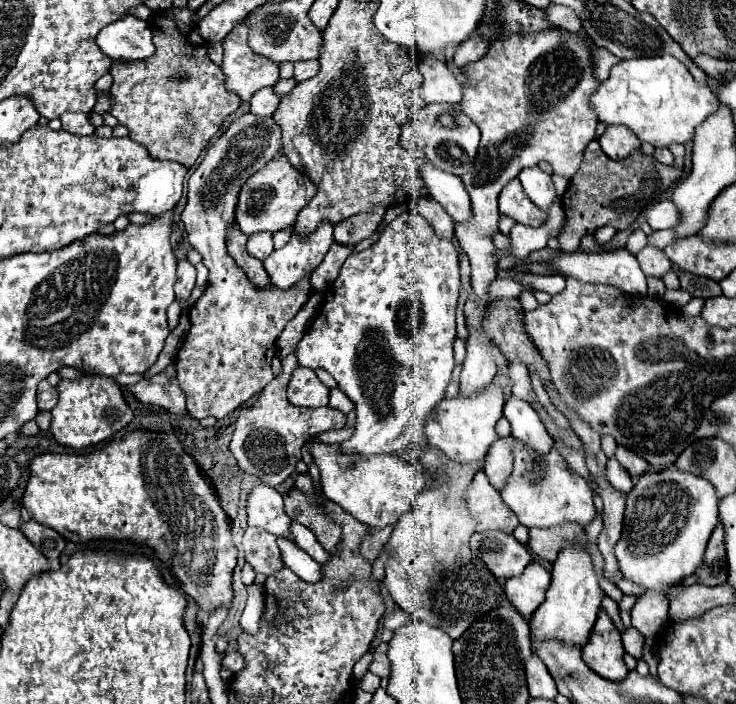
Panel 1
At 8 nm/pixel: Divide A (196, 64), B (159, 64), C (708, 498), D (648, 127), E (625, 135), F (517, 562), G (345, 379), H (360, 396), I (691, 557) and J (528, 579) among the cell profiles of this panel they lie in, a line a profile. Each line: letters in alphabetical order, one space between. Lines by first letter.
A B
C I
D
E
F
G H
J

